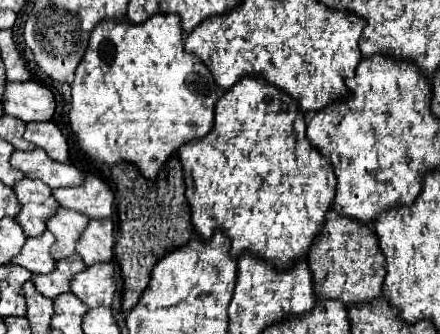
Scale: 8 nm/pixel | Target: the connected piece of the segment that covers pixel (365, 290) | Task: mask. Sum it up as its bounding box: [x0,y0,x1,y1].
[308,210,386,310]

